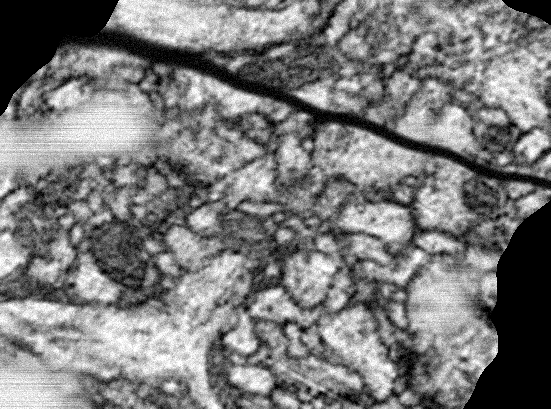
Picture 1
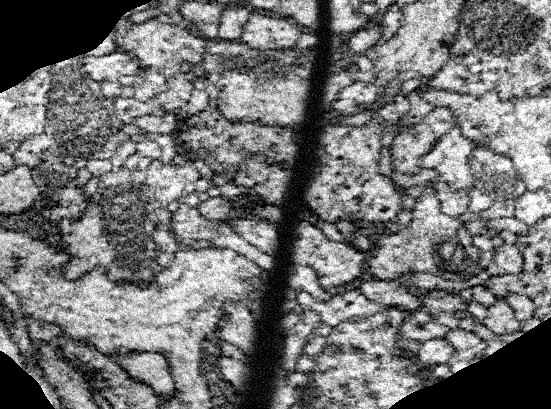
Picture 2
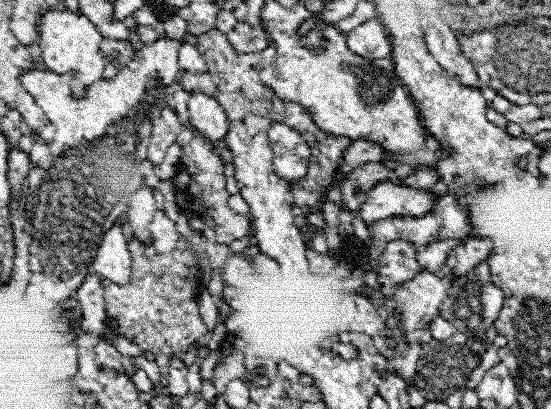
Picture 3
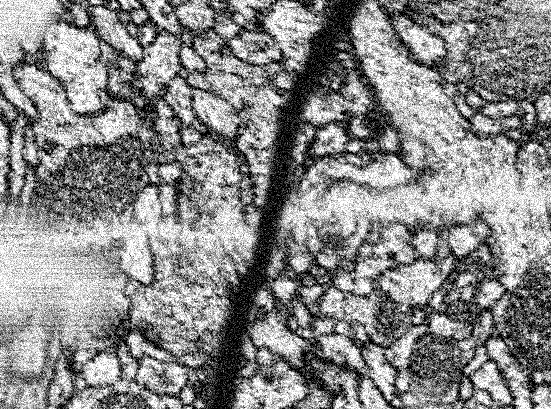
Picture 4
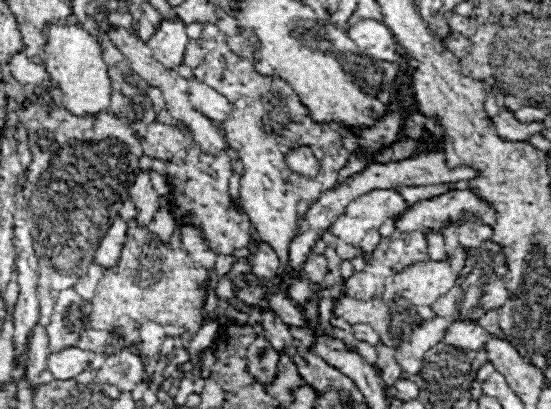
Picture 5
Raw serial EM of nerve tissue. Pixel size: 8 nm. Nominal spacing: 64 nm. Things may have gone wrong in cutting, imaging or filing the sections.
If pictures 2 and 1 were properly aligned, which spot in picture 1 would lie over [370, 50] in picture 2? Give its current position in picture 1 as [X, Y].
[341, 43]

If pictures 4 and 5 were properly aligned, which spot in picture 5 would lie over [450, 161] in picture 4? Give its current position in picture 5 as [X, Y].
[482, 165]

